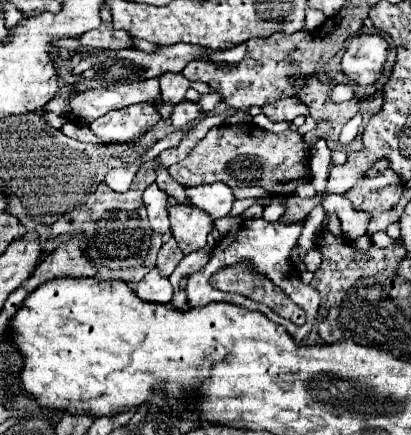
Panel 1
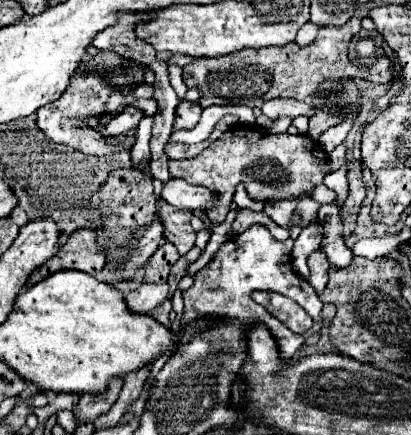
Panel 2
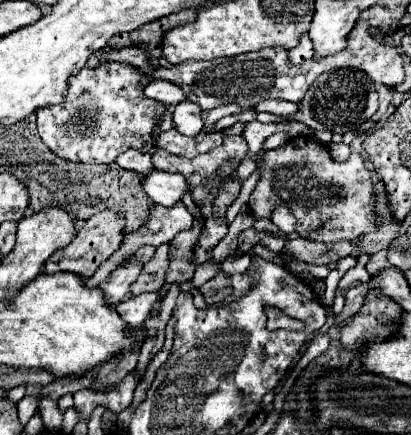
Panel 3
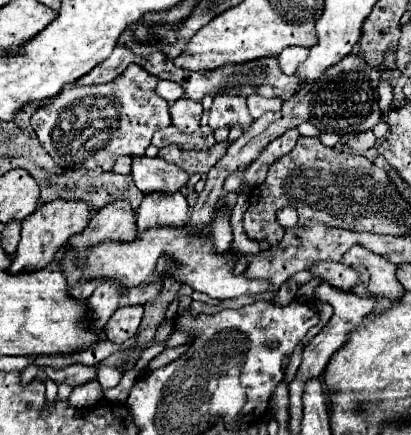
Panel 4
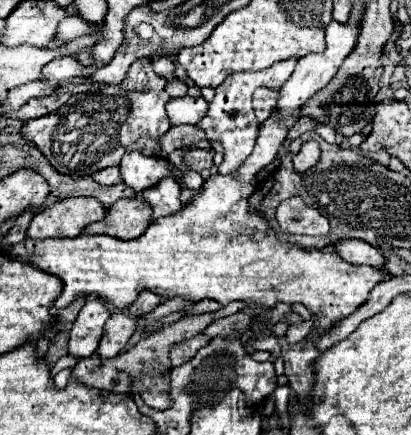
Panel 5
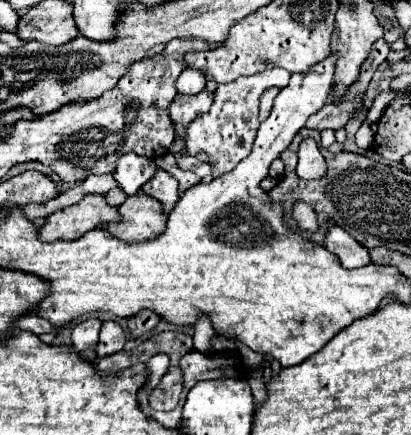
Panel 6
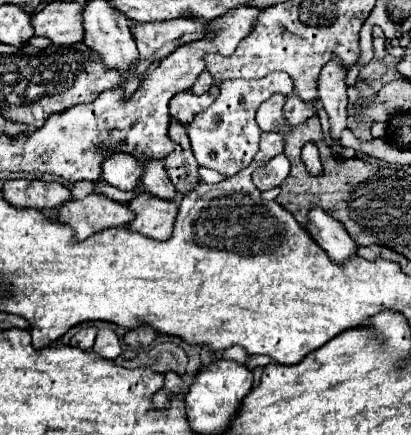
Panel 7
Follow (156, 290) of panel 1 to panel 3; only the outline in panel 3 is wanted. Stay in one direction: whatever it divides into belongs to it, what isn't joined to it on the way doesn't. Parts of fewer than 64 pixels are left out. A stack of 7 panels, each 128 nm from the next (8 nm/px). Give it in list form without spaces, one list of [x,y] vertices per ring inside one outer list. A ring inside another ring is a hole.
[[[144,292],[140,296],[122,300],[120,304],[116,304],[116,310],[124,318],[124,322],[128,322],[128,328],[138,328],[144,324],[144,320],[148,318],[148,314],[158,298],[160,298],[158,292]]]

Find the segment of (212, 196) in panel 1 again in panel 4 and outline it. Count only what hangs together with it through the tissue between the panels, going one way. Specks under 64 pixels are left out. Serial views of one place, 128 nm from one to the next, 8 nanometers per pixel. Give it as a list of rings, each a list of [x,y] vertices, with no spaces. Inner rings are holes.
[[[134,156],[132,158],[132,178],[138,190],[148,192],[166,192],[174,194],[184,186],[184,170],[176,164],[168,164],[160,158]]]

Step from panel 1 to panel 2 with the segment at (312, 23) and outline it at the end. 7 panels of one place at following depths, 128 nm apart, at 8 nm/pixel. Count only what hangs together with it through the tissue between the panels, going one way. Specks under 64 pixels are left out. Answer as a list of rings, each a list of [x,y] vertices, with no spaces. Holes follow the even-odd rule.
[[[306,22],[306,24],[302,24],[302,28],[298,30],[296,42],[298,42],[300,46],[306,46],[306,44],[310,44],[310,42],[316,38],[316,32],[318,32],[318,26],[312,24],[312,22]]]

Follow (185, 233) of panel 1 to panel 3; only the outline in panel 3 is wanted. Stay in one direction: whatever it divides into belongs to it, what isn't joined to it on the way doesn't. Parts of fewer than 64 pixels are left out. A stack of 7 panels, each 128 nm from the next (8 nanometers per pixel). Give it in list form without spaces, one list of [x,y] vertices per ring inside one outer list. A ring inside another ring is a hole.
[[[182,202],[174,204],[172,208],[156,204],[150,210],[150,220],[140,230],[126,236],[126,244],[108,262],[104,262],[104,266],[100,266],[92,278],[84,280],[84,284],[98,286],[118,264],[124,262],[124,258],[132,256],[140,246],[144,246],[144,244],[152,244],[152,246],[170,244],[178,232],[192,228],[192,224],[194,224],[194,216],[186,210],[186,206]]]

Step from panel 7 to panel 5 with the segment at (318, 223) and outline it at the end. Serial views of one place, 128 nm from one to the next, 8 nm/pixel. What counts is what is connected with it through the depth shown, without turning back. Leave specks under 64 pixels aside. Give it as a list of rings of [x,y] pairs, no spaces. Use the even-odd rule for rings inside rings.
[[[338,240],[336,250],[350,264],[366,264],[380,270],[384,268],[384,256],[380,250],[364,244],[364,240]]]

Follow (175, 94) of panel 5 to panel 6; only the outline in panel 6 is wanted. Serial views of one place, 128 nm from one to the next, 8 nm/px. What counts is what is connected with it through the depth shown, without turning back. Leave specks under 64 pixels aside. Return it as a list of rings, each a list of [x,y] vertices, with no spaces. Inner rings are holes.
[[[186,68],[176,80],[176,90],[180,94],[198,94],[204,90],[204,86],[206,86],[204,74],[198,70],[192,70],[192,68]]]

